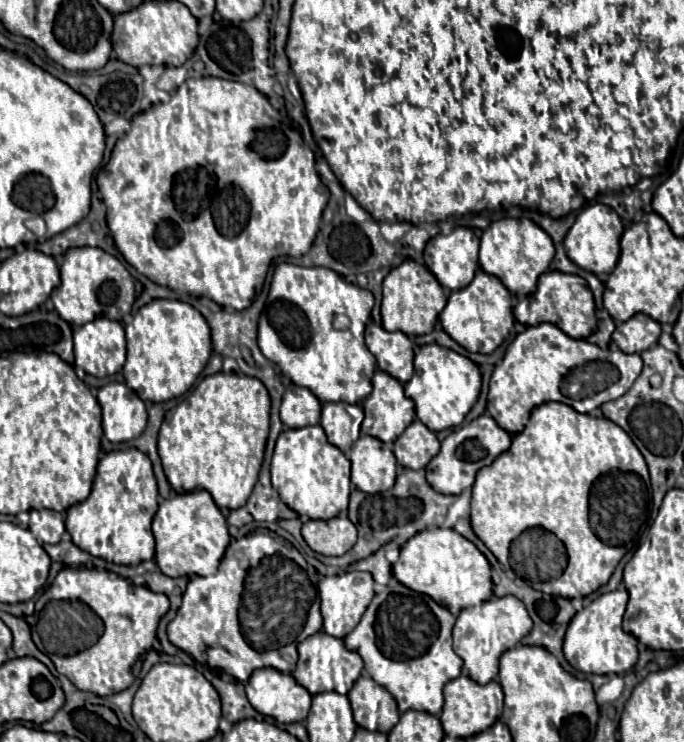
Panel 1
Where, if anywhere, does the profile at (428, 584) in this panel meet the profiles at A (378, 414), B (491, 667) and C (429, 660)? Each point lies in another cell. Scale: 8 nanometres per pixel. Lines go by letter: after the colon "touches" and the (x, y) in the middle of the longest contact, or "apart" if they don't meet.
A: apart
B: touches (473, 605)
C: touches (425, 594)

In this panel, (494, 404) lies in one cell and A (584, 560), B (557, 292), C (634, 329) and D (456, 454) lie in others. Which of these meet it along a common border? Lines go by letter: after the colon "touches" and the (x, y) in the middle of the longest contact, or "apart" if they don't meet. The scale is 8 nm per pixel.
A: touches (552, 401)
B: touches (559, 328)
C: touches (627, 352)
D: touches (499, 424)

